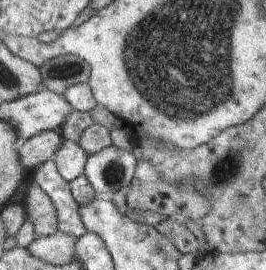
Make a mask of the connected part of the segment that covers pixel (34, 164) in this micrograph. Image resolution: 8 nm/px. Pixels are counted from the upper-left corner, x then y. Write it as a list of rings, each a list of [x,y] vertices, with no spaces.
[[[46,130],[19,143],[19,162],[24,170],[36,169],[52,160],[64,137],[58,130]]]

